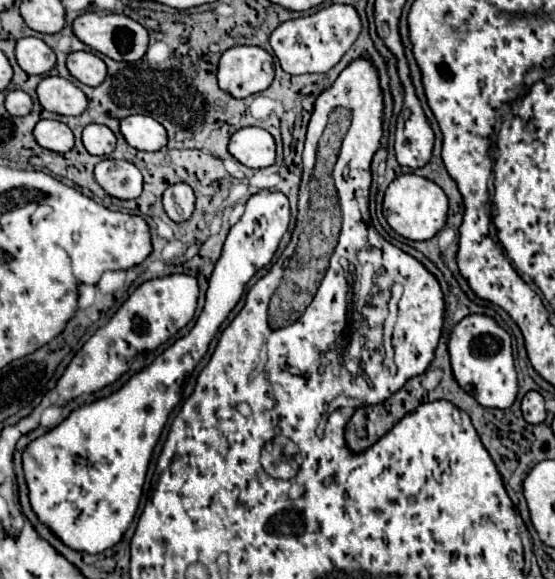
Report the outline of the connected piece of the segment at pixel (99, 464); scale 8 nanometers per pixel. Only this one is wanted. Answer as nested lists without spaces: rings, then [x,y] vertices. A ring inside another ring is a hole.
[[[261,190],[253,194],[245,204],[245,214],[235,226],[231,226],[227,234],[221,258],[217,260],[213,274],[209,278],[209,290],[207,290],[203,312],[199,314],[191,332],[175,340],[147,368],[133,374],[129,382],[121,386],[117,392],[113,392],[107,398],[75,408],[59,426],[55,426],[47,434],[27,444],[27,448],[23,450],[23,472],[25,472],[25,484],[29,488],[31,508],[37,514],[39,522],[45,524],[65,546],[85,554],[101,554],[103,550],[109,550],[111,546],[115,546],[115,542],[121,540],[123,532],[129,528],[129,524],[135,518],[153,448],[163,432],[169,412],[181,400],[179,394],[185,376],[205,356],[209,342],[217,334],[219,326],[227,320],[229,312],[239,302],[253,274],[271,262],[283,234],[287,232],[287,226],[289,226],[289,200],[285,198],[285,194],[271,192],[271,190]]]

